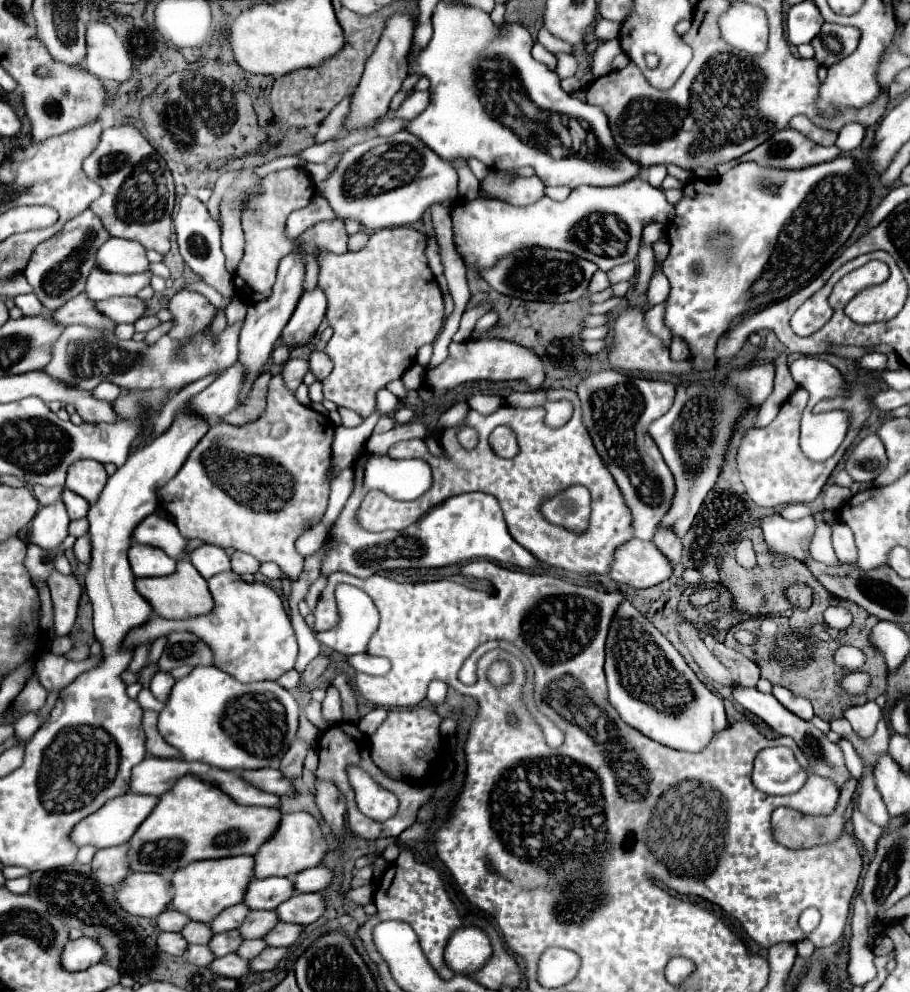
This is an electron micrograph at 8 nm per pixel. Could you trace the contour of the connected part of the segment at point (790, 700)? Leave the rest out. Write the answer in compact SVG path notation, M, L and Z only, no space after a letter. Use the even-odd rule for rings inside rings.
M774 685L774 687L772 687L772 695L774 695L786 709L790 709L794 715L798 715L798 717L802 717L802 719L812 719L814 711L812 711L812 703L810 703L808 699L790 693L790 691L788 691L786 687L782 687L782 685Z

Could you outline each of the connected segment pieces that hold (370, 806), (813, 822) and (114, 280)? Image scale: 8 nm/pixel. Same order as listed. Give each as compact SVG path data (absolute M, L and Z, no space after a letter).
M350 767L348 777L350 777L350 785L356 791L358 809L364 815L372 817L374 821L386 821L396 813L398 799L390 791L384 791L380 785L376 785L368 777L368 773L364 773L358 767Z
M850 777L850 781L846 781L840 792L838 807L830 817L804 817L794 809L778 807L772 813L774 839L792 849L834 841L846 823L844 811L852 803L854 791L856 791L856 779Z
M96 267L88 277L86 295L94 301L118 295L136 295L140 289L150 285L150 277L152 277L150 271L136 275L118 275L118 273L106 273Z

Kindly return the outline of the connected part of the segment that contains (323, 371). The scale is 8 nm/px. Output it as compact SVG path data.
M314 351L310 355L310 371L316 375L318 381L322 381L322 379L326 379L330 375L332 363L330 363L330 359L322 351Z

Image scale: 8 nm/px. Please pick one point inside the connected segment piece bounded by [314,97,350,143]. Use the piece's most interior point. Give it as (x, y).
(330, 126)

